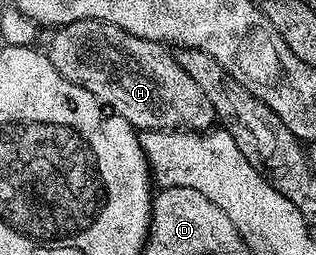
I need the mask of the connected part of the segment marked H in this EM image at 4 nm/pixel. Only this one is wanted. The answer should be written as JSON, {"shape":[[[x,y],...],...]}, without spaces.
{"shape":[[[85,19],[72,21],[68,25],[57,28],[50,39],[48,54],[52,65],[72,85],[80,85],[88,89],[113,114],[124,117],[139,132],[144,131],[209,131],[215,126],[216,116],[212,109],[212,101],[200,93],[200,85],[180,69],[180,65],[169,46],[148,41],[144,37],[136,37],[108,21]]]}

